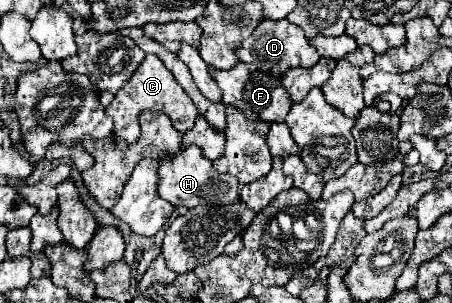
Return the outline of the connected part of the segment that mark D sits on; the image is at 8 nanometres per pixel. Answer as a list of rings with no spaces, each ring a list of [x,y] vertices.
[[[263,20],[257,26],[257,32],[253,32],[249,40],[243,40],[237,56],[243,64],[257,68],[259,72],[271,72],[271,76],[283,76],[287,68],[313,68],[319,62],[319,54],[309,44],[303,30],[289,20]]]

